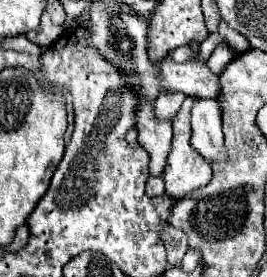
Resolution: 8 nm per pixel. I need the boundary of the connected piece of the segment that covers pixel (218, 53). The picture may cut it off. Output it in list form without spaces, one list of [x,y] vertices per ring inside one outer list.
[[[220,46],[218,50],[214,50],[214,54],[210,56],[210,60],[206,62],[206,66],[212,70],[212,72],[222,72],[228,64],[230,64],[230,50],[226,50],[226,46]]]

